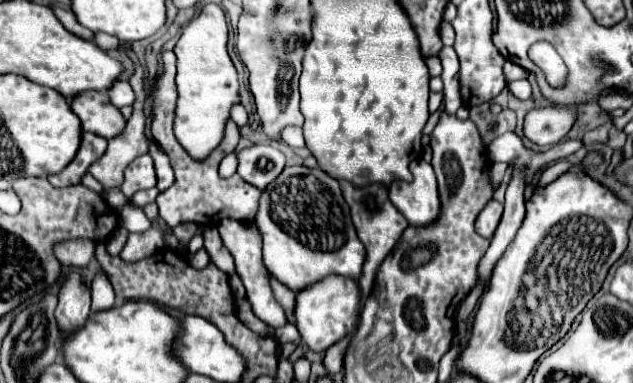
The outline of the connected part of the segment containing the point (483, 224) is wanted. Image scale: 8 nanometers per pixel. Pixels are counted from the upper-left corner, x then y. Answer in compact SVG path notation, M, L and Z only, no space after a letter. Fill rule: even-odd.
M490 199L488 205L482 209L482 213L476 219L476 231L478 231L478 235L482 235L486 239L492 239L498 223L500 223L500 217L502 217L502 205L498 201Z

